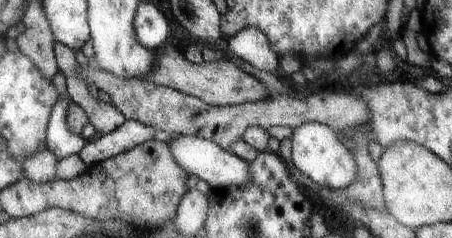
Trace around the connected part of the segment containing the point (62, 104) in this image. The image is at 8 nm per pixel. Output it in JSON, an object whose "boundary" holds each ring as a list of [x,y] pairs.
{"boundary":[[[66,94],[62,98],[57,98],[55,104],[50,108],[50,116],[46,125],[45,148],[57,160],[76,153],[78,154],[79,150],[87,142],[80,135],[70,133],[65,125],[65,116],[69,101],[71,100],[69,100]]]}

